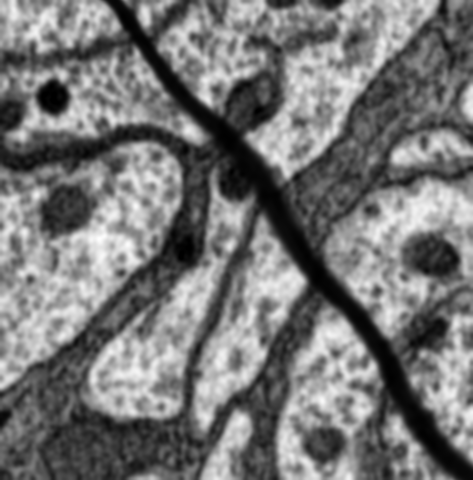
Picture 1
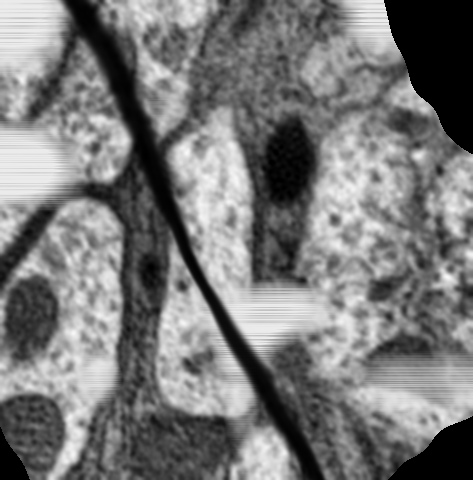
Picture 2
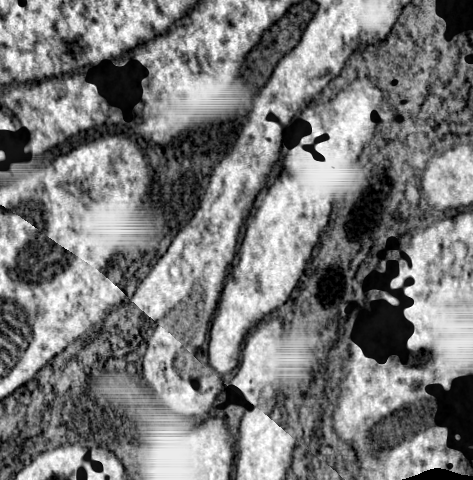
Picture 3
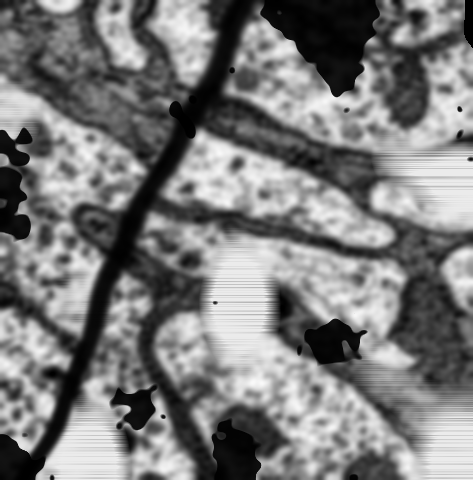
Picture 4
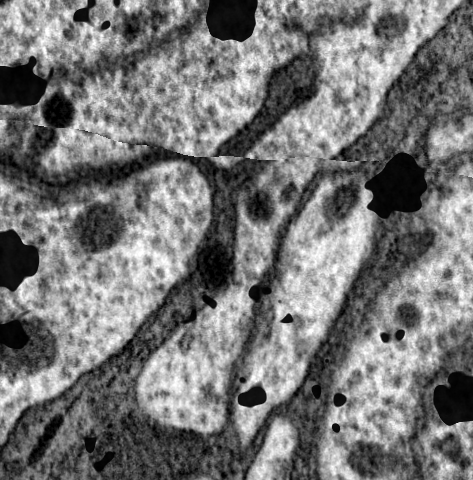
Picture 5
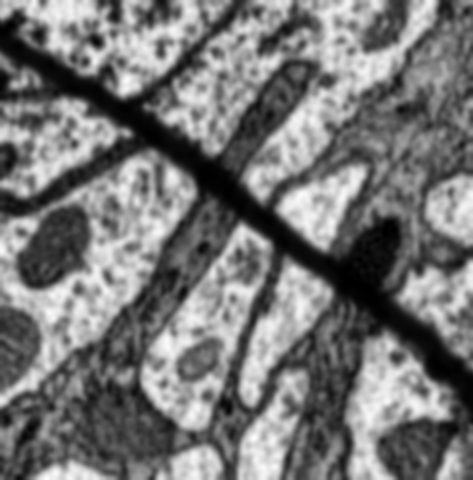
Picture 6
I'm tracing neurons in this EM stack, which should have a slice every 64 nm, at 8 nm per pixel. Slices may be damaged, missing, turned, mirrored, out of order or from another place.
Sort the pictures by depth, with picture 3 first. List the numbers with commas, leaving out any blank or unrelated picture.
3, 6, 2, 4, 5, 1

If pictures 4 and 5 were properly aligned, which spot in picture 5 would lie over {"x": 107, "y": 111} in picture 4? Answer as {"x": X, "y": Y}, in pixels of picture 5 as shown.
{"x": 390, "y": 127}

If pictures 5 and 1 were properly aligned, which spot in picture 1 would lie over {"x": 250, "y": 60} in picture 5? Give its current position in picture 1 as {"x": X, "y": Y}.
{"x": 215, "y": 75}

